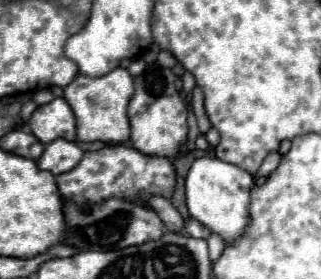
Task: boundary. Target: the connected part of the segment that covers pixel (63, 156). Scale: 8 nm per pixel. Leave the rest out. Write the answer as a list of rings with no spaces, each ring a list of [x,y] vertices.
[[[57,138],[45,146],[45,152],[37,160],[37,166],[57,176],[75,168],[81,162],[81,158],[83,158],[83,150],[75,142]]]

